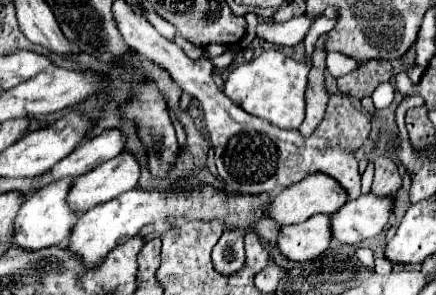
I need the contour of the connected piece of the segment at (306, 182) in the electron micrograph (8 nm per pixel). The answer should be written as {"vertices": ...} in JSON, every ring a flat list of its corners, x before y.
{"vertices":[[310,174,304,180,288,186,280,194,272,196,268,202,266,214,268,214,268,218,276,220,278,224,298,224,298,222,308,220,314,214,334,214,346,200,348,200,348,196,336,180,332,180,326,174]]}

